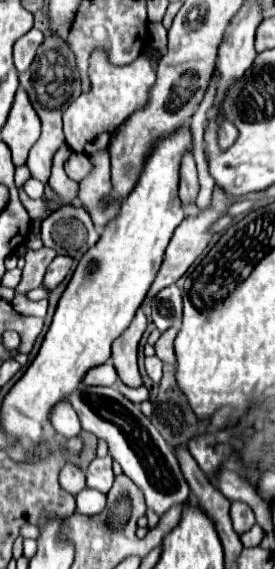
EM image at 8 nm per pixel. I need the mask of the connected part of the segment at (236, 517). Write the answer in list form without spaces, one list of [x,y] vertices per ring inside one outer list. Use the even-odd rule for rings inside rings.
[[[232,502],[230,516],[232,516],[232,522],[234,522],[236,534],[244,534],[246,530],[250,530],[256,524],[252,508],[248,504],[244,504],[244,502]]]

